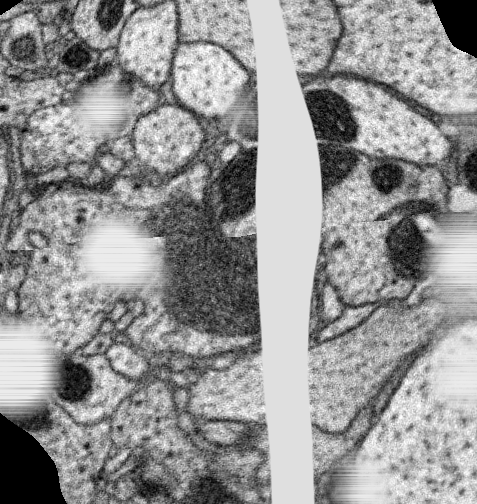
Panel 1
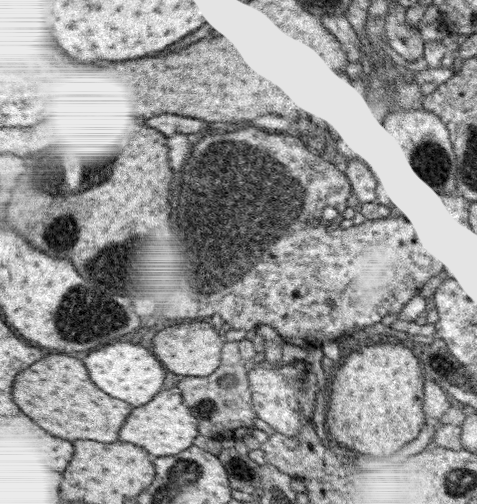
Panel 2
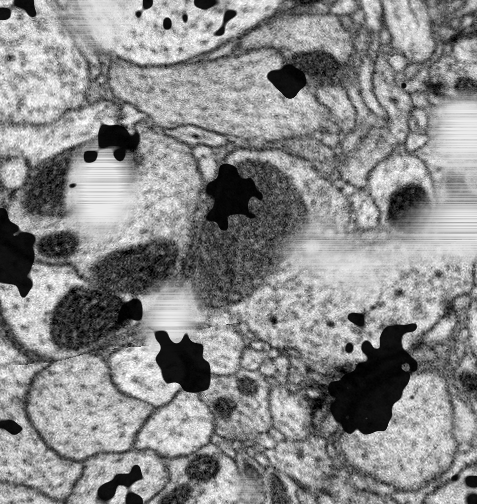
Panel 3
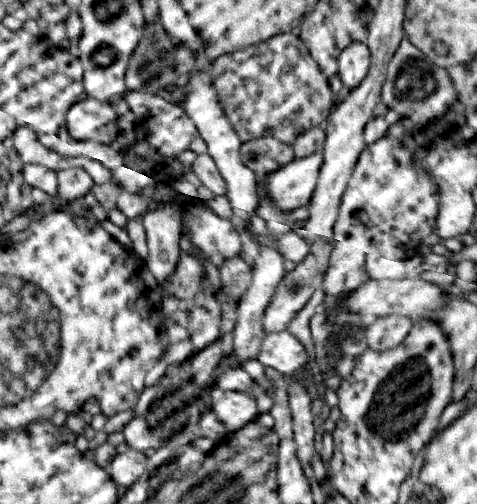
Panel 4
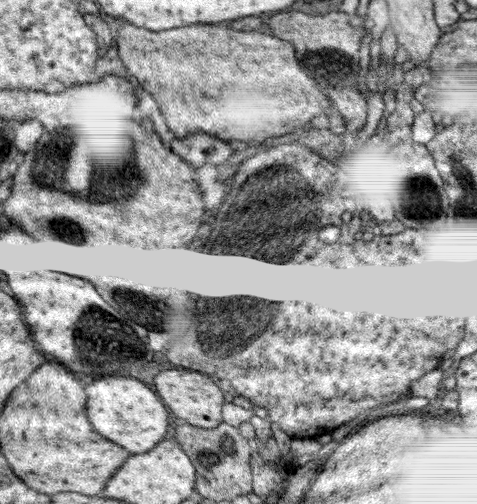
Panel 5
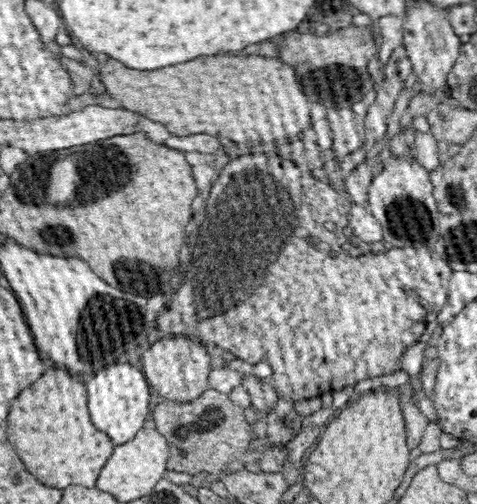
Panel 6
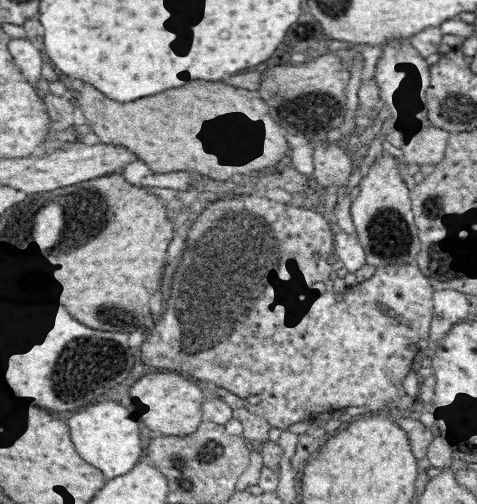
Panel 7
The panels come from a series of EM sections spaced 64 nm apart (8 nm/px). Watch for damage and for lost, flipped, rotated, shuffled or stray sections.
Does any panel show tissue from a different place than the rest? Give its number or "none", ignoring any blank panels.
4

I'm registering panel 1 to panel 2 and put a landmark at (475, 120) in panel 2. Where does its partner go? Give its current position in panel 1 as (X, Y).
(61, 444)

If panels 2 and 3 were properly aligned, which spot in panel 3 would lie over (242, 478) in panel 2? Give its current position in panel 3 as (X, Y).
(253, 480)

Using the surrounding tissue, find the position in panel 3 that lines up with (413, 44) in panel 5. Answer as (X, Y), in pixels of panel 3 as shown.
(407, 57)

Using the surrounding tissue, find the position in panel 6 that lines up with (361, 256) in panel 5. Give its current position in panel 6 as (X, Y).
(351, 268)

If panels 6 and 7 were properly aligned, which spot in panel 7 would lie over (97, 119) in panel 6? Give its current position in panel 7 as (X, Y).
(85, 157)

